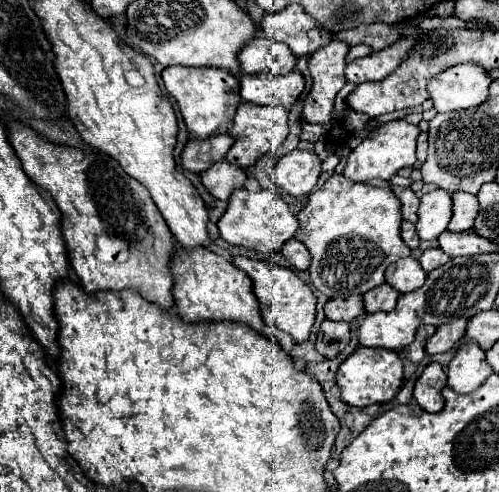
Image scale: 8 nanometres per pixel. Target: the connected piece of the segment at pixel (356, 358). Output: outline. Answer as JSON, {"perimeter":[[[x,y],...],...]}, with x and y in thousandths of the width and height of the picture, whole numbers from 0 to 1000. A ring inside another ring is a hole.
{"perimeter":[[[715,705],[675,754],[675,787],[683,811],[707,827],[735,827],[747,819],[784,815],[808,778],[808,734],[796,713],[764,705]]]}

